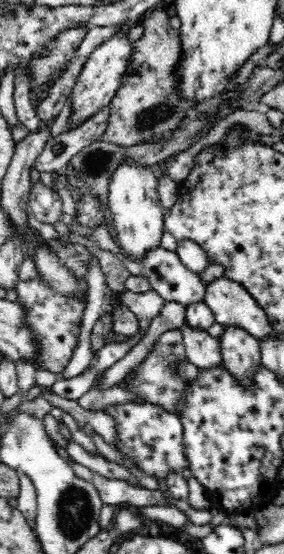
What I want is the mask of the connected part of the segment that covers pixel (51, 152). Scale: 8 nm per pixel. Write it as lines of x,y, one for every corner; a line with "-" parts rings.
108,105
101,107
95,115
83,121
71,132
63,132
54,139
49,139
43,153
37,157
32,169
37,171
62,171
73,155
77,155
87,145
102,138
109,119

